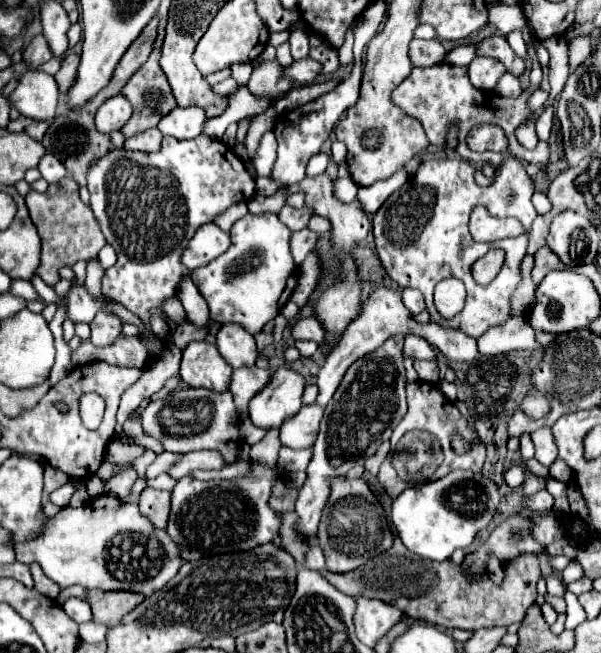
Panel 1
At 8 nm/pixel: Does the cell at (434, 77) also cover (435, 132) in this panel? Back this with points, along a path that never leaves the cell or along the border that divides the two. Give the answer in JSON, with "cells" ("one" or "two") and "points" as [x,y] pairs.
{"cells":"one","points":[[430,99]]}

